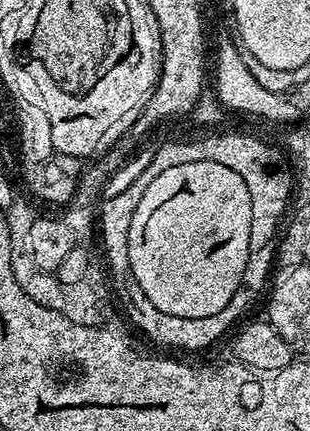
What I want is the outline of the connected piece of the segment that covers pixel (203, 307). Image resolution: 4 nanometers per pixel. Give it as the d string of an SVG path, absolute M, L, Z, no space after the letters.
M190 162L179 164L178 169L168 170L154 186L147 191L147 197L143 198L139 212L135 216L134 226L131 231L131 258L134 265L131 268L137 284L141 284L141 292L153 300L161 312L169 312L169 316L185 316L186 318L204 318L221 312L230 302L235 301L235 293L241 284L242 272L249 267L249 259L252 257L249 252L249 220L251 219L251 197L249 188L245 188L245 180L233 172L233 168L225 168L225 164L216 162Z

